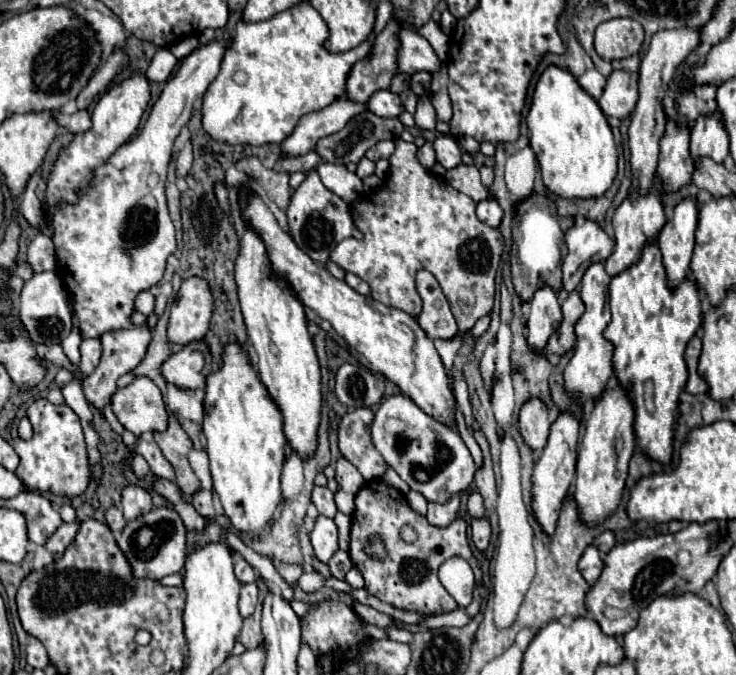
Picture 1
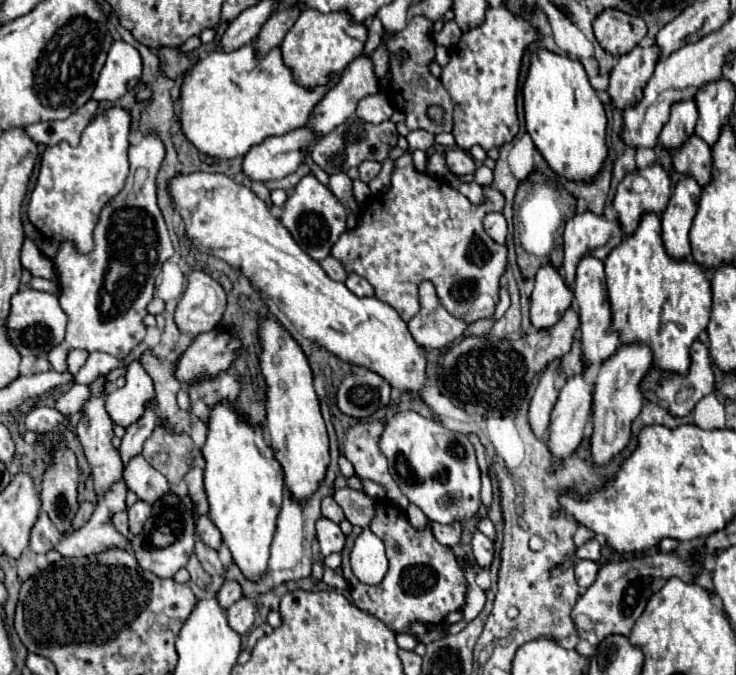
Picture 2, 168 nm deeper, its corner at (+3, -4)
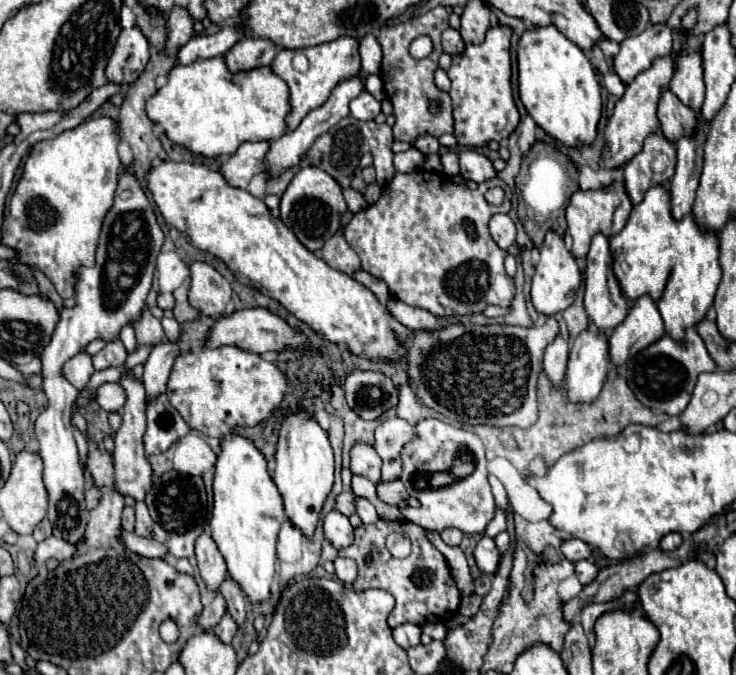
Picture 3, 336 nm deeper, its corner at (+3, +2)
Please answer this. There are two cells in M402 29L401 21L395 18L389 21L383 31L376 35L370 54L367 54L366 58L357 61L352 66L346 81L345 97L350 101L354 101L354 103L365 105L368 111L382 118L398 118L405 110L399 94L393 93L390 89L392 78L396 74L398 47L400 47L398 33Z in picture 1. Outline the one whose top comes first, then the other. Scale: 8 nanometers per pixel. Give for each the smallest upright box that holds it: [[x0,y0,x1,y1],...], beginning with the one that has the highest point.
[[346,18,402,105],[365,88,405,118]]

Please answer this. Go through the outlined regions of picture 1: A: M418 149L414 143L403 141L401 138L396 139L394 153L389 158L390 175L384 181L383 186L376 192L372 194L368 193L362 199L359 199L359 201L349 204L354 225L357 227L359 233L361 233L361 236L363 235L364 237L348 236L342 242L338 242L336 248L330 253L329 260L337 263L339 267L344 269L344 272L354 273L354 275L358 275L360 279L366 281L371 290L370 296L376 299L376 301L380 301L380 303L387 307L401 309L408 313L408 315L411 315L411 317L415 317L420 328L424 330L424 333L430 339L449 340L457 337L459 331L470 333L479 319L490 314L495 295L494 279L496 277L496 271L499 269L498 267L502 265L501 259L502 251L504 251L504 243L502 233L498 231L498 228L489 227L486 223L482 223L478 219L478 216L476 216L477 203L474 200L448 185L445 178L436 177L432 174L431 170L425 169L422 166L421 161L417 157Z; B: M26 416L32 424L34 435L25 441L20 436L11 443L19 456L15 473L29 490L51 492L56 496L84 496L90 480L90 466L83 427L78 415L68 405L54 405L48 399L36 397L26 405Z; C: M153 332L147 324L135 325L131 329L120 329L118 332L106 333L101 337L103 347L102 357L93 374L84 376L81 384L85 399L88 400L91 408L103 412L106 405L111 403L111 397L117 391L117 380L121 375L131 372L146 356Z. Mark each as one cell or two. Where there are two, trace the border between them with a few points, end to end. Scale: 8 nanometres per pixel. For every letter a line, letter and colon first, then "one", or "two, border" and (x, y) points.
A: two, border (416, 318), (421, 301), (415, 290), (415, 274), (425, 268), (439, 284), (459, 330)
B: one
C: one

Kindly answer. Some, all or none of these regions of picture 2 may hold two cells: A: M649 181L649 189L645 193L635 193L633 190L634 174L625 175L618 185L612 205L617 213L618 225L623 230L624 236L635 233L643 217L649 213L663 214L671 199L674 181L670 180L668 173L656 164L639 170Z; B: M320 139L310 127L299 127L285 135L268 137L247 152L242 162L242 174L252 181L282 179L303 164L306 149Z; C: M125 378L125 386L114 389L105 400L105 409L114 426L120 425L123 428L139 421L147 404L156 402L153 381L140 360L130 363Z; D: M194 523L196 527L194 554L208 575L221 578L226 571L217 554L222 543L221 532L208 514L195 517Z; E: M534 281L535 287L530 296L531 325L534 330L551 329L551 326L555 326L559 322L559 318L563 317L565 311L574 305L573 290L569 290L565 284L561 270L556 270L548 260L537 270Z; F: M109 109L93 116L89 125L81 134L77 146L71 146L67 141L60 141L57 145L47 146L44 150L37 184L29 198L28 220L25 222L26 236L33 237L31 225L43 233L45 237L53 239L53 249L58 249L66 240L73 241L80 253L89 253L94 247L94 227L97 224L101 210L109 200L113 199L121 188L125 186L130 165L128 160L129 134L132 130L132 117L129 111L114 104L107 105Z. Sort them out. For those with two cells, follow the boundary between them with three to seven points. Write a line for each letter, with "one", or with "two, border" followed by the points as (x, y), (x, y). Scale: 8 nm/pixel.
A: one
B: one
C: one
D: two, border (196, 531), (198, 537), (204, 543), (216, 550)
E: one
F: one

